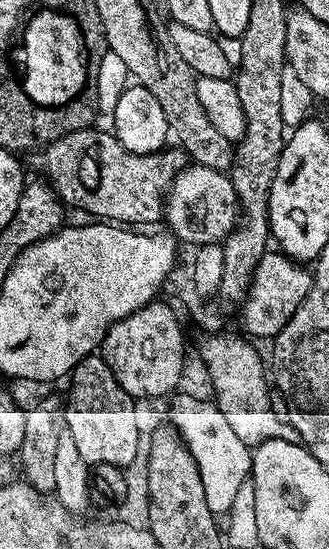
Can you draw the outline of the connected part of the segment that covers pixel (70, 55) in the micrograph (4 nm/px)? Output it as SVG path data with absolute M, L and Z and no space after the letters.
M22 26L23 42L19 45L19 77L20 94L30 105L36 108L45 107L52 112L60 112L71 105L81 103L89 83L88 69L91 68L93 54L86 46L86 36L81 27L76 29L30 29Z

